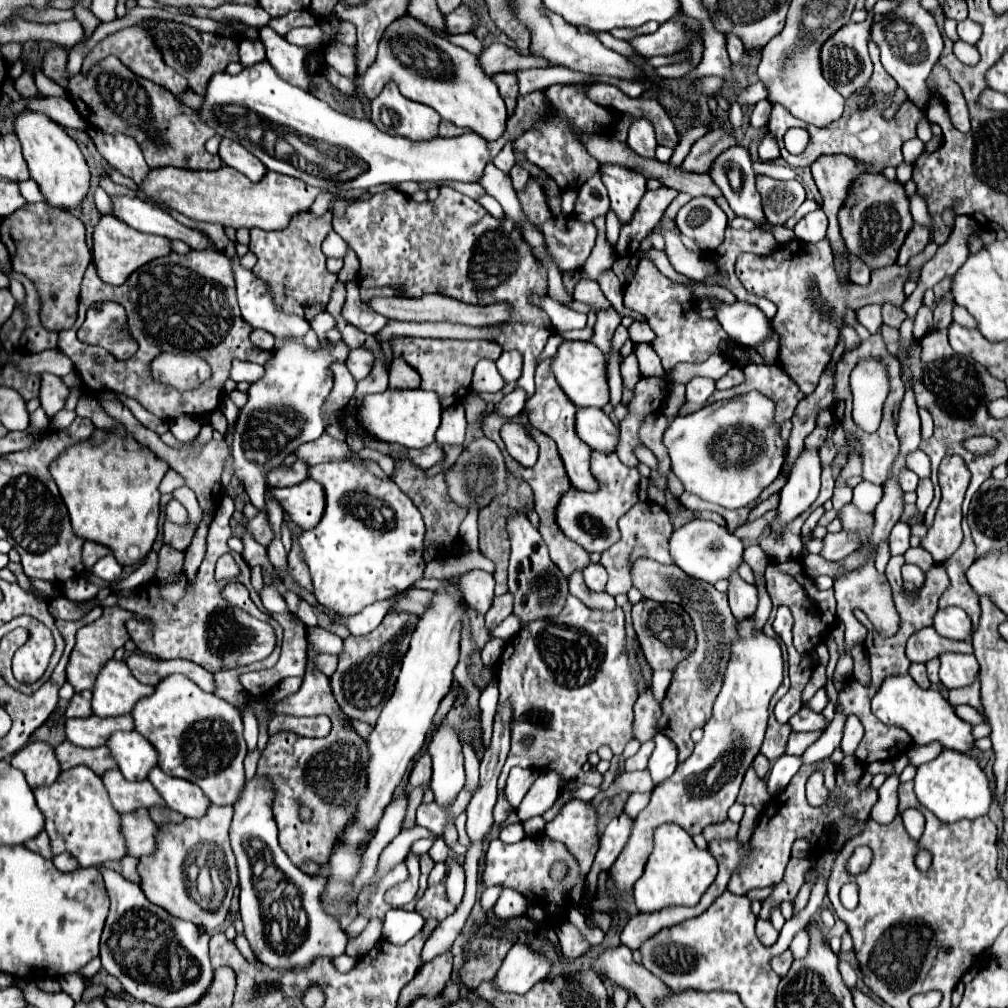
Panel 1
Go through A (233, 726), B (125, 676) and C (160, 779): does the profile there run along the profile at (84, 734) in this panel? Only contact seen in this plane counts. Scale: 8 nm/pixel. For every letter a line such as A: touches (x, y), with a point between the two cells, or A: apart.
A: touches (132, 720)
B: touches (109, 716)
C: apart

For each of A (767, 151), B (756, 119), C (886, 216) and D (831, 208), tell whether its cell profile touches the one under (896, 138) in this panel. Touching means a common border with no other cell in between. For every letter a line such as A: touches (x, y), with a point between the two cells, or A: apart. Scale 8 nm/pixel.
A: touches (776, 140)
B: touches (769, 115)
C: touches (872, 174)
D: touches (848, 157)

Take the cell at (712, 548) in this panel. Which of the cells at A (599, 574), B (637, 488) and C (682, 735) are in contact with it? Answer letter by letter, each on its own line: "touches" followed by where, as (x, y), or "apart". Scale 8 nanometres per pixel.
A: apart
B: apart
C: touches (691, 575)

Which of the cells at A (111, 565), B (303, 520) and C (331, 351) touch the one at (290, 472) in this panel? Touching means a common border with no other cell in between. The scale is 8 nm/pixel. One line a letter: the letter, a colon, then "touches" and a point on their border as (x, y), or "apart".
A: apart
B: touches (289, 485)
C: touches (268, 471)

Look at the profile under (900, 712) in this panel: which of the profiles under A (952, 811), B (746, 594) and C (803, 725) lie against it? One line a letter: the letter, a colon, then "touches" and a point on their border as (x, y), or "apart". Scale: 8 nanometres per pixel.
A: touches (957, 750)
B: apart
C: apart

